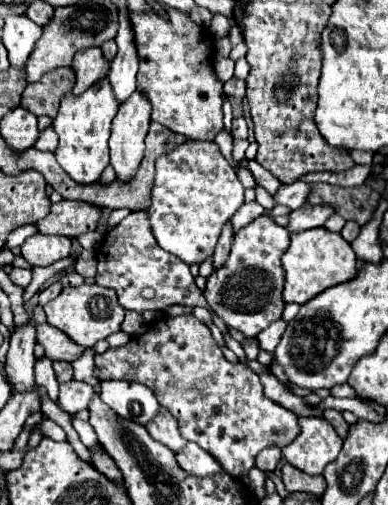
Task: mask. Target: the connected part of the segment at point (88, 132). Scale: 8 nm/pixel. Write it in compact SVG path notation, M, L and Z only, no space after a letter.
M101 80L87 88L83 94L67 94L61 100L61 108L57 118L53 120L53 128L59 134L59 146L55 150L55 158L61 168L77 182L77 184L95 184L103 170L109 166L109 134L111 120L115 118L119 106L113 102L113 90L109 90L109 80Z

